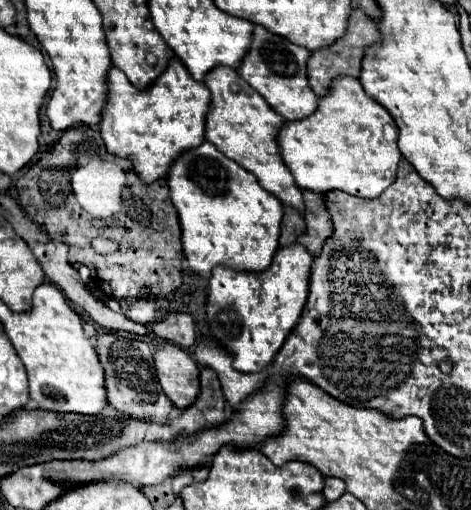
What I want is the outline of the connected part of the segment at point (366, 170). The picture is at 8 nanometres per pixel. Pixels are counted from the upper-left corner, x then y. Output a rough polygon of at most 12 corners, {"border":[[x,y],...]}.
{"border":[[353,76],[331,80],[277,146],[297,186],[377,198],[395,122]]}

